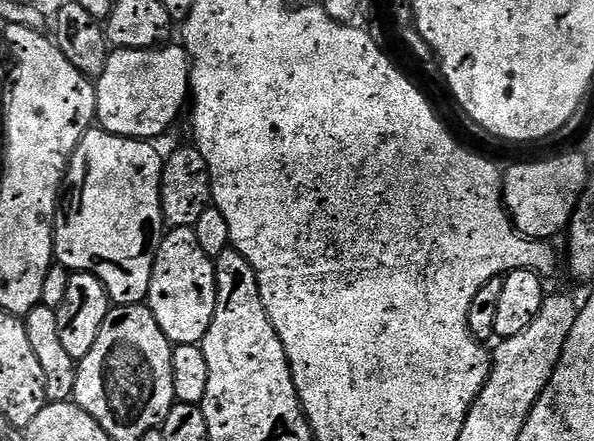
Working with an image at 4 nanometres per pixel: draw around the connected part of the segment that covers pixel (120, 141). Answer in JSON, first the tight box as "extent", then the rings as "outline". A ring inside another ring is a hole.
{"extent":[54,126,165,306],"outline":[[[92,126],[78,142],[67,163],[67,176],[61,191],[61,205],[55,220],[54,261],[68,272],[92,274],[105,284],[116,306],[146,303],[153,276],[155,254],[165,233],[159,185],[164,159],[154,143],[137,138],[119,137],[100,126]]]}

